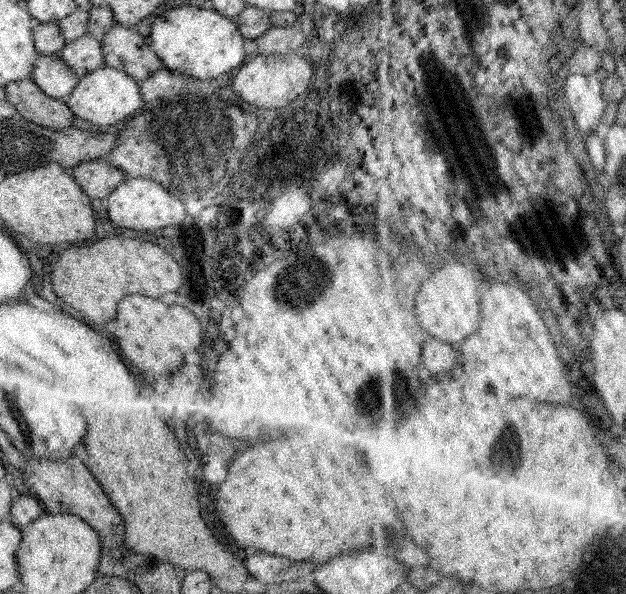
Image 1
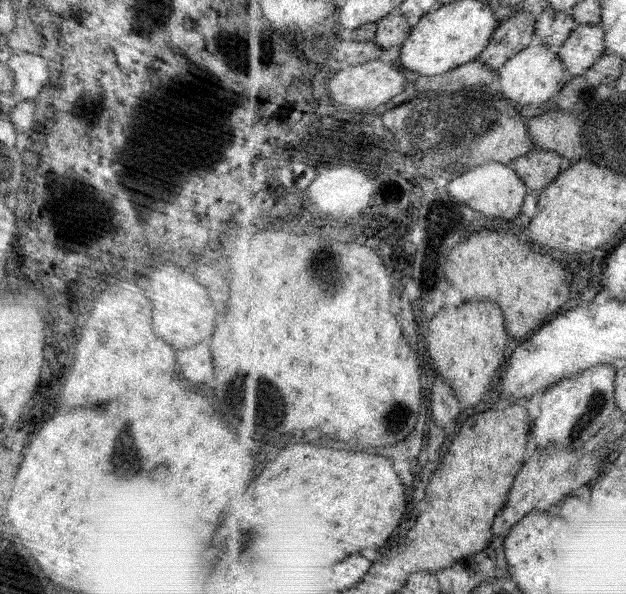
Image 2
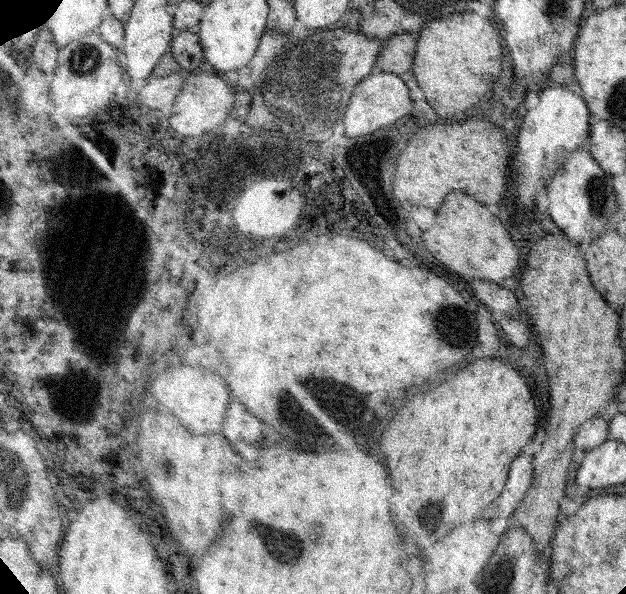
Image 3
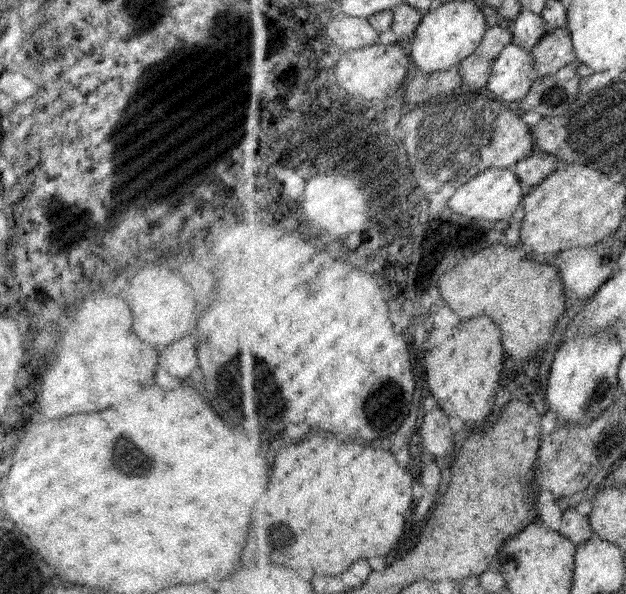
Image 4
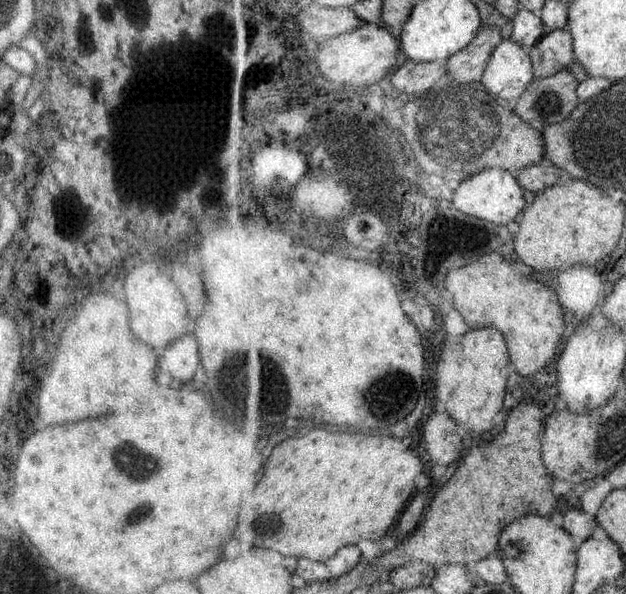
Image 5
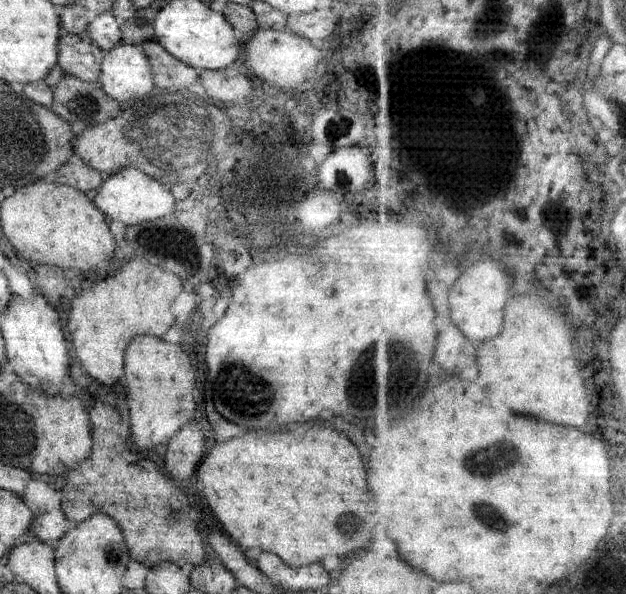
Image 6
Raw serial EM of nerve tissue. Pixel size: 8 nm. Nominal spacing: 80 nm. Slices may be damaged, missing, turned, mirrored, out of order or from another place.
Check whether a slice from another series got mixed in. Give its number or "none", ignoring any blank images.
none

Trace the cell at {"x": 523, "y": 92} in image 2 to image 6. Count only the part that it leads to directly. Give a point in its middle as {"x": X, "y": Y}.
{"x": 123, "y": 74}

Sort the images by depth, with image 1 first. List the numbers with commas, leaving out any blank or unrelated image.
1, 2, 3, 4, 5, 6

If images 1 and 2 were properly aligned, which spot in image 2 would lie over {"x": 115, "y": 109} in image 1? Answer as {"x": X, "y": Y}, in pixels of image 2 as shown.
{"x": 526, "y": 92}

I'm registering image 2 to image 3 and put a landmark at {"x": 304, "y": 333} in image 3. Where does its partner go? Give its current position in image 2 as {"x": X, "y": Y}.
{"x": 292, "y": 331}

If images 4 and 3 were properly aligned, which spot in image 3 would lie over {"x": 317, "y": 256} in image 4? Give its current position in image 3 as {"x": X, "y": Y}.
{"x": 285, "y": 257}

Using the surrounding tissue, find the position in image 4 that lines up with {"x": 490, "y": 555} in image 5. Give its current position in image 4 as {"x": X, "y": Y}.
{"x": 488, "y": 569}

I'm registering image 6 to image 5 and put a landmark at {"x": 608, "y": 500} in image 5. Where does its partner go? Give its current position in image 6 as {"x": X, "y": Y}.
{"x": 19, "y": 498}

